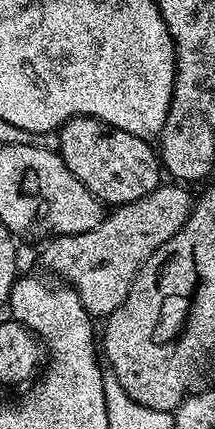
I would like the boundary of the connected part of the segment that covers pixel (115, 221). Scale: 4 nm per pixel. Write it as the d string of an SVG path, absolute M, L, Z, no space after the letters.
M162 183L149 197L143 197L129 205L115 206L96 229L71 233L65 237L53 236L49 240L52 242L40 253L41 263L48 268L45 270L49 274L71 284L78 299L82 299L82 307L86 307L86 311L92 314L93 318L107 319L122 303L122 299L126 299L146 259L150 259L150 255L154 255L154 251L158 251L158 247L166 243L166 239L174 236L182 227L182 223L186 223L194 204L194 197L184 189L187 188L180 183Z

